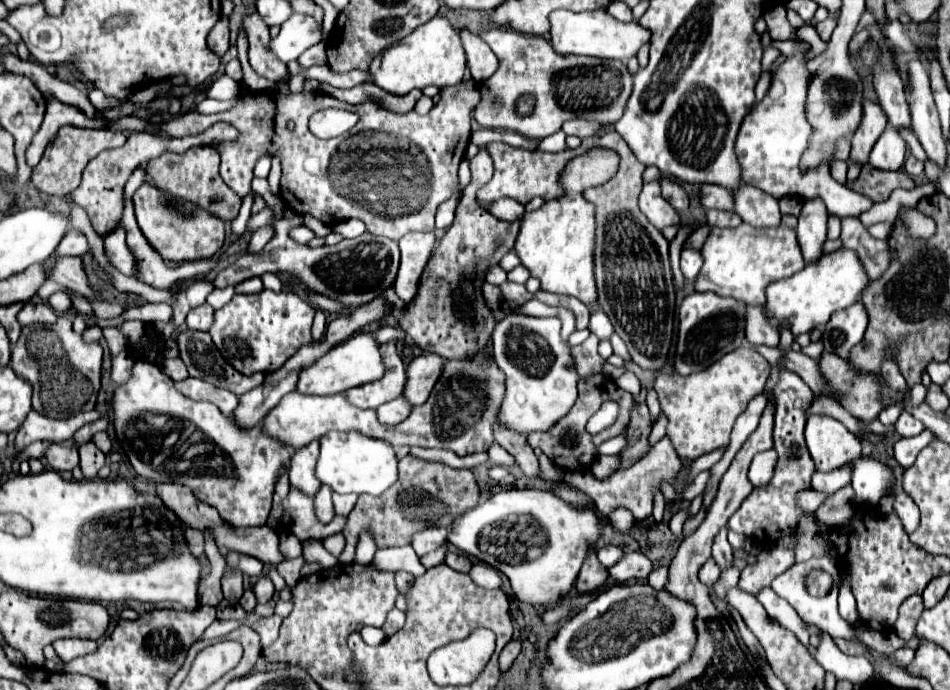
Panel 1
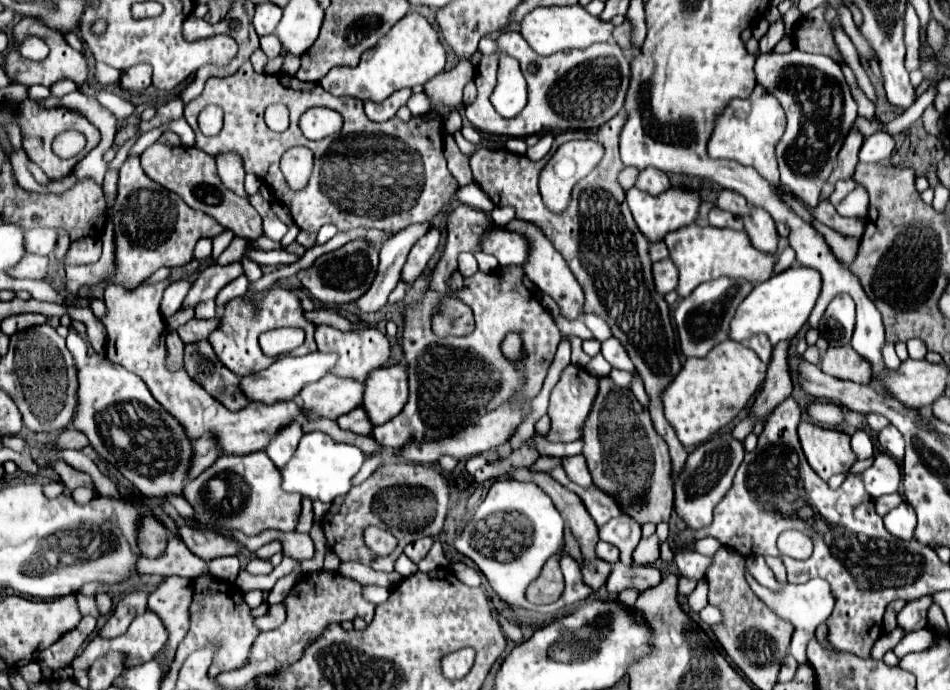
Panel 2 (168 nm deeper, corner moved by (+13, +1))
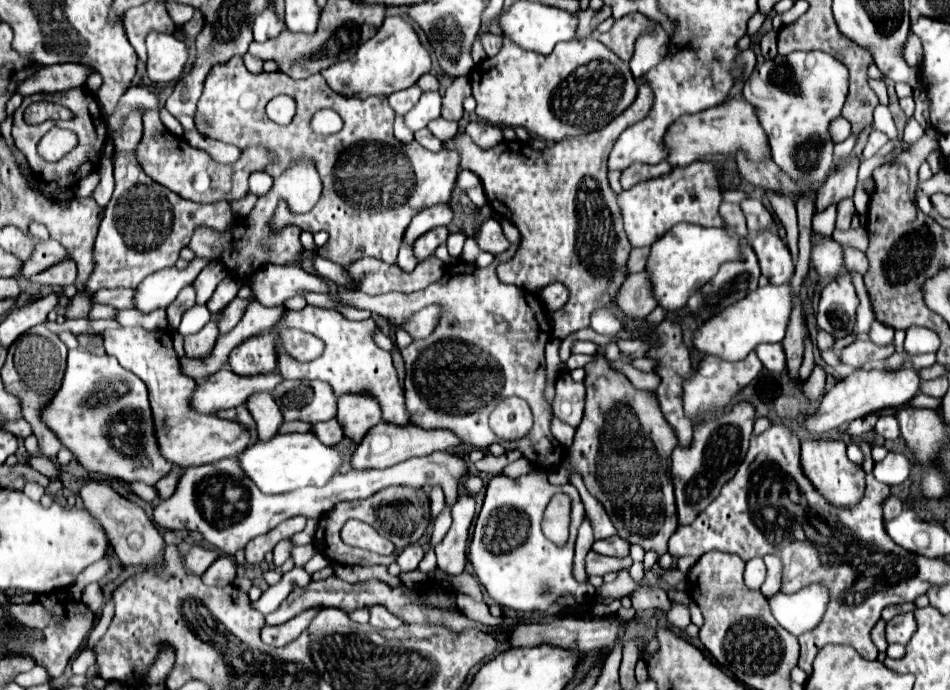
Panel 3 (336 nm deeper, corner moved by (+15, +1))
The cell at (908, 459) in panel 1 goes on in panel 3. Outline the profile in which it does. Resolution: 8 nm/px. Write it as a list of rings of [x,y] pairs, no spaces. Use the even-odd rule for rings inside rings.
[[[880,416],[874,430],[876,430],[876,434],[880,434],[884,440],[896,440],[896,438],[900,436],[900,428],[898,428],[894,416]]]

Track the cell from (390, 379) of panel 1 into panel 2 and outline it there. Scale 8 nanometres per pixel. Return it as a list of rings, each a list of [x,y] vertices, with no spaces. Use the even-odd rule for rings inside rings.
[[[324,376],[322,380],[308,384],[296,396],[296,402],[310,412],[336,420],[338,416],[358,408],[362,404],[366,380],[344,380],[340,376]]]

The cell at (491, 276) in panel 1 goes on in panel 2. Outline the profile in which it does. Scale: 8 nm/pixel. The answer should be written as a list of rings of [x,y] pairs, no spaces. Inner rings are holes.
[[[460,254],[458,258],[458,270],[462,276],[474,276],[478,272],[478,262],[474,258],[474,254]]]

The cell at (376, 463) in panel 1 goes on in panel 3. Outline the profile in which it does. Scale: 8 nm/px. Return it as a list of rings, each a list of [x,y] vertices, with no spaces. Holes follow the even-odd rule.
[[[276,434],[272,440],[256,440],[240,452],[238,464],[242,472],[264,494],[284,494],[306,486],[324,486],[342,466],[342,456],[336,448],[324,446],[312,434]]]

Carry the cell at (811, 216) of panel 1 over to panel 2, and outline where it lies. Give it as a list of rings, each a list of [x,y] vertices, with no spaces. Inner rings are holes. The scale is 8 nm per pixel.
[[[798,48],[788,54],[768,52],[758,56],[754,70],[758,84],[780,100],[788,118],[786,132],[776,146],[780,180],[806,208],[814,208],[818,206],[822,184],[836,164],[838,150],[858,116],[858,104],[850,94],[840,64],[826,54],[806,54]]]

